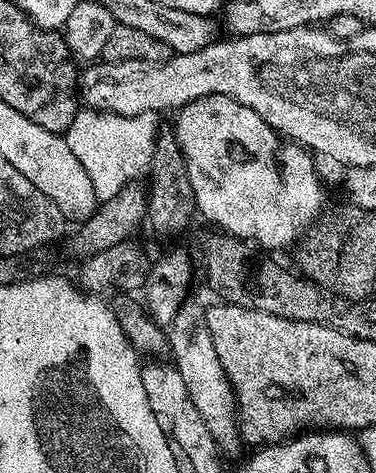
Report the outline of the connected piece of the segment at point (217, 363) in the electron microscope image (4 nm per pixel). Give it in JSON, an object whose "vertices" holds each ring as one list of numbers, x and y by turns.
{"vertices":[[184,304,166,327,165,342,169,350,171,346,171,354,175,357,173,365,181,372,181,380,185,380,185,388,189,388,193,404,197,404,197,412,201,412,201,420,205,420,205,428,209,428,213,440,224,455,237,453,241,439,235,392,231,389,225,368,221,368,221,360,217,360,213,336,209,336,206,313,195,306]]}

